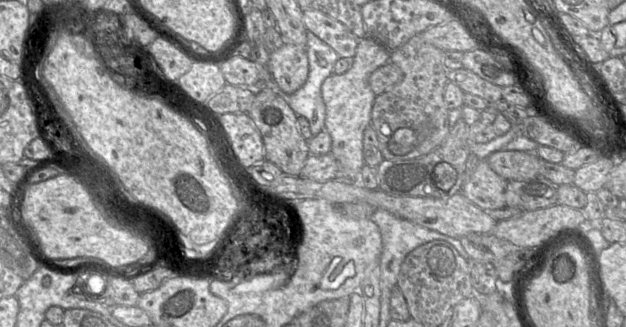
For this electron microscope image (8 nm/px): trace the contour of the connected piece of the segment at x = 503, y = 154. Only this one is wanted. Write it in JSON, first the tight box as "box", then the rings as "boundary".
{"box":[486,150,540,181],"boundary":[[[500,150],[486,158],[490,168],[507,181],[525,181],[540,175],[540,158],[535,152]]]}

